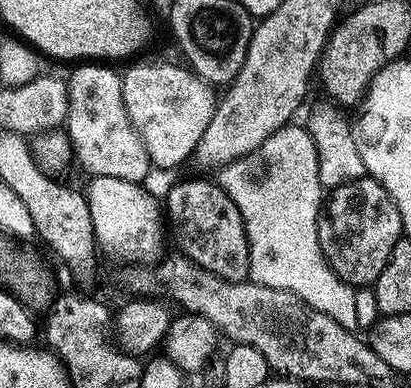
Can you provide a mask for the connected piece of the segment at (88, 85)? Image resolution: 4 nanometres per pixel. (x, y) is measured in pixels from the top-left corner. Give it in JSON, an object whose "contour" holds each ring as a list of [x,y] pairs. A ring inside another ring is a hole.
{"contour":[[[108,64],[77,66],[80,67],[68,78],[66,138],[71,149],[76,149],[76,156],[89,170],[89,175],[143,183],[153,165],[126,112],[121,75],[115,74]]]}

